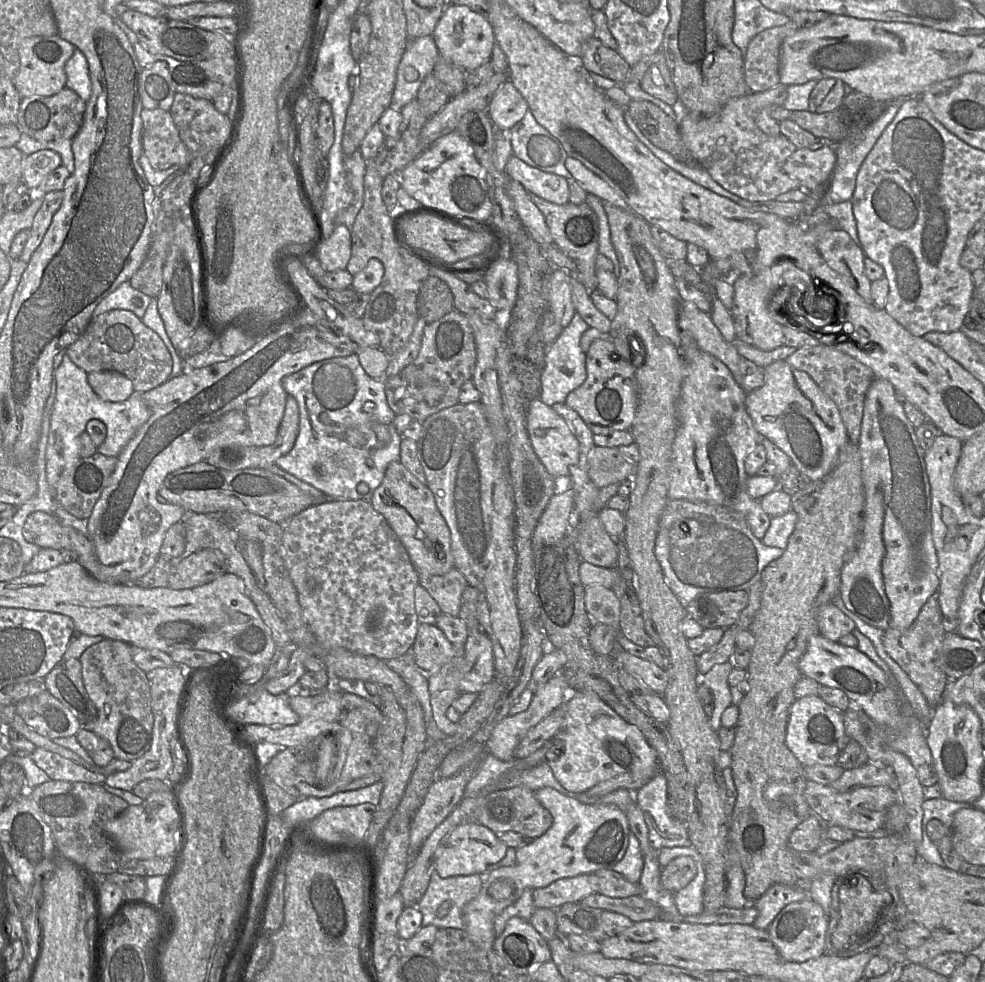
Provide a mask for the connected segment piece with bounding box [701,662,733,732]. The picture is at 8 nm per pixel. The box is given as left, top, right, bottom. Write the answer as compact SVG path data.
M726 662L714 665L701 676L701 683L713 692L714 710L710 718L710 725L716 732L721 727L723 712L732 705L732 694L728 683L728 677L732 670L732 665Z

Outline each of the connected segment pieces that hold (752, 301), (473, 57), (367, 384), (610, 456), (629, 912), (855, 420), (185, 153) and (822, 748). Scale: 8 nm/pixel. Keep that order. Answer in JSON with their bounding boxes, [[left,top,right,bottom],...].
[[730,259,796,351],[432,4,496,72],[266,354,403,503],[587,446,635,488],[581,893,662,923],[785,344,875,445],[142,109,192,171],[786,695,848,766]]

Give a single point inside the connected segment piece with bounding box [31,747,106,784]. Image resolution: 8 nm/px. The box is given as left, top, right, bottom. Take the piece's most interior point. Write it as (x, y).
(57, 767)

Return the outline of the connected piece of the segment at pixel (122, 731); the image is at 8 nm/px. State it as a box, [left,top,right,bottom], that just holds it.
[79,638,152,761]

